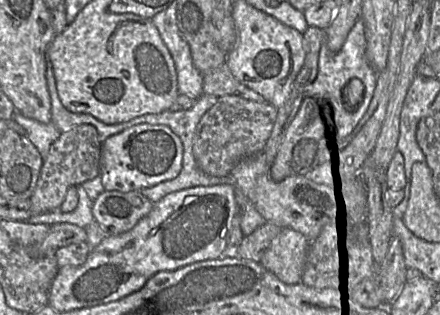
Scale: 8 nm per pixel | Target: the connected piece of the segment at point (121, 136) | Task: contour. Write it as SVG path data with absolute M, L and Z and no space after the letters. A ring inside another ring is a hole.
M144 123L128 128L103 142L100 177L105 191L141 191L177 177L182 163L181 139L168 126Z

